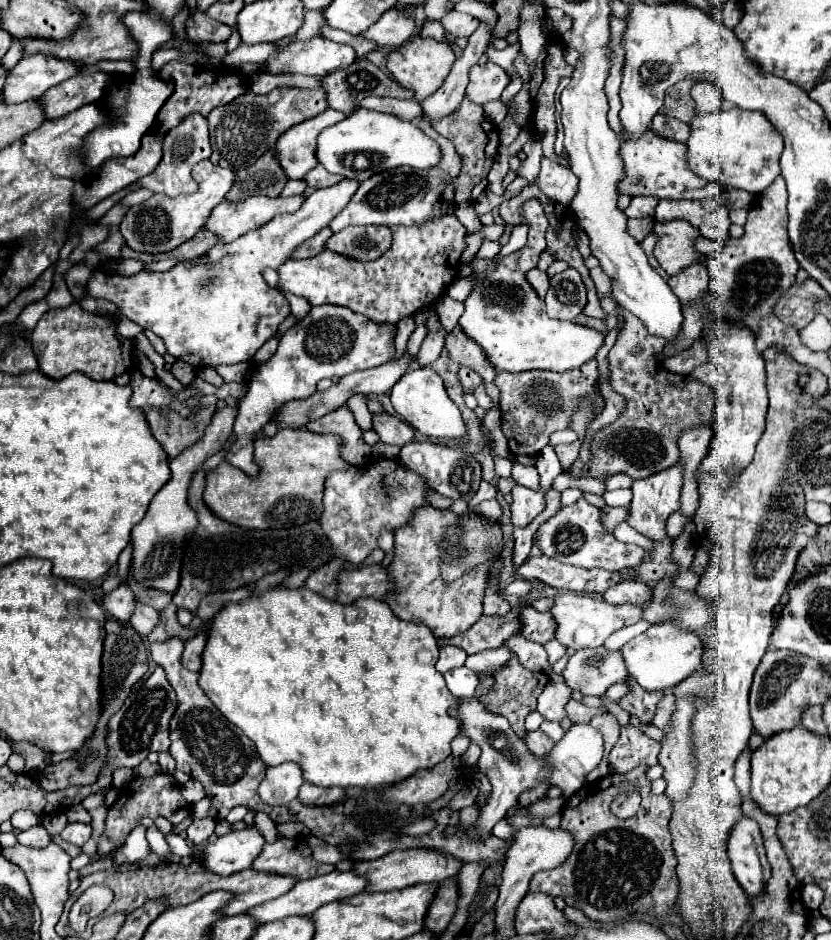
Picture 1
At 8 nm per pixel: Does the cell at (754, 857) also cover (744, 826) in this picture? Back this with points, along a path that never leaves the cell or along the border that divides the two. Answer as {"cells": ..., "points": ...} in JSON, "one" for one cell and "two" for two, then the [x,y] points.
{"cells":"one","points":[[740,854]]}

